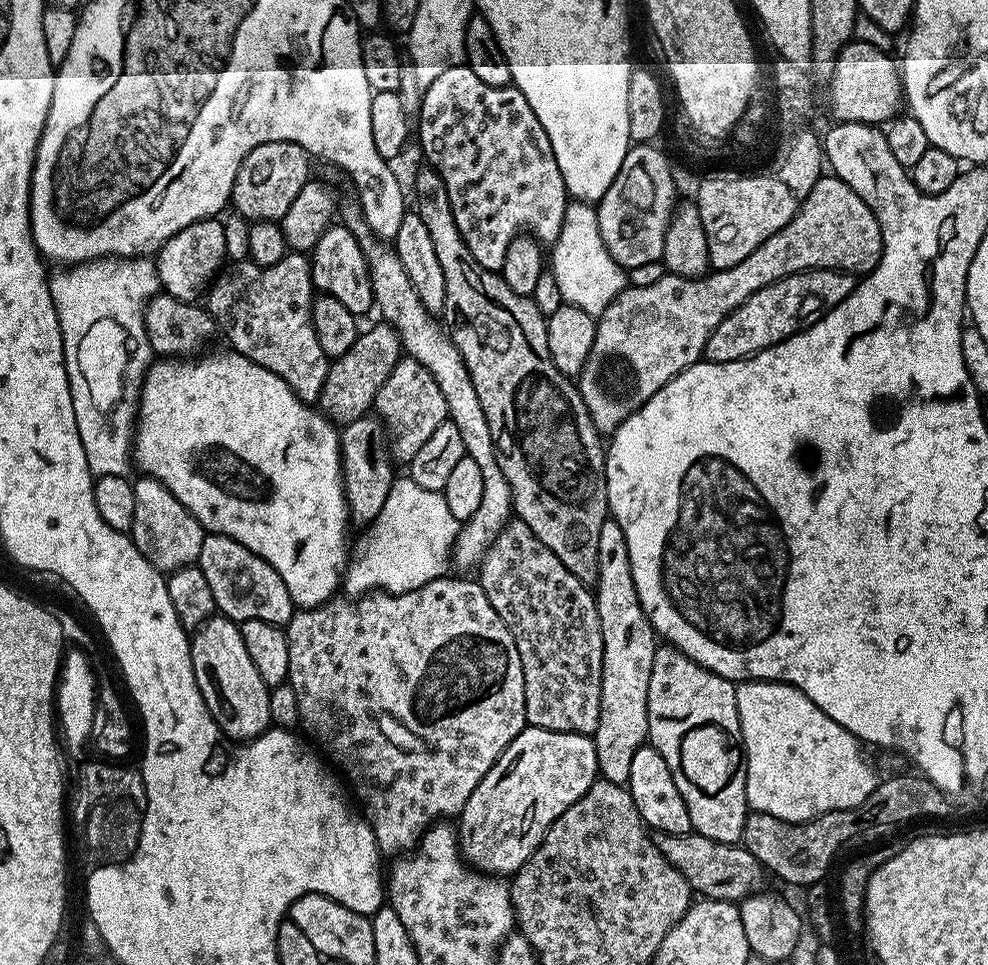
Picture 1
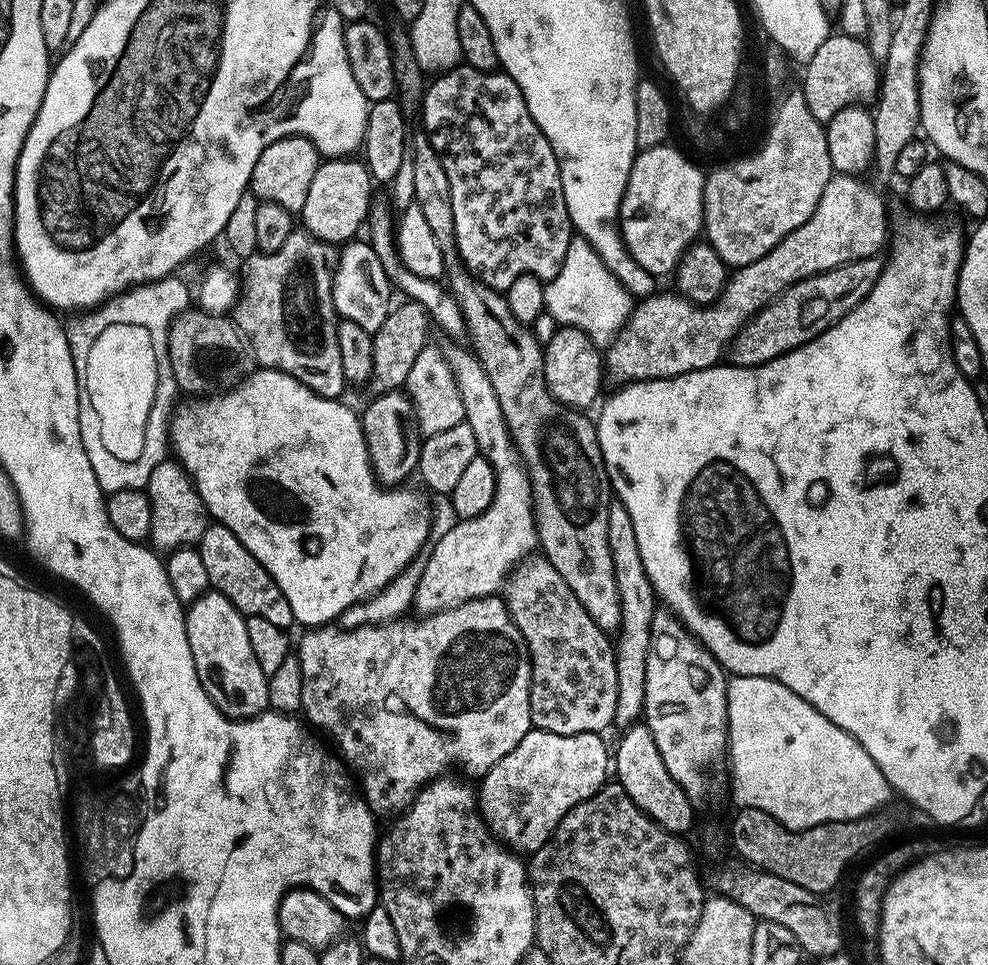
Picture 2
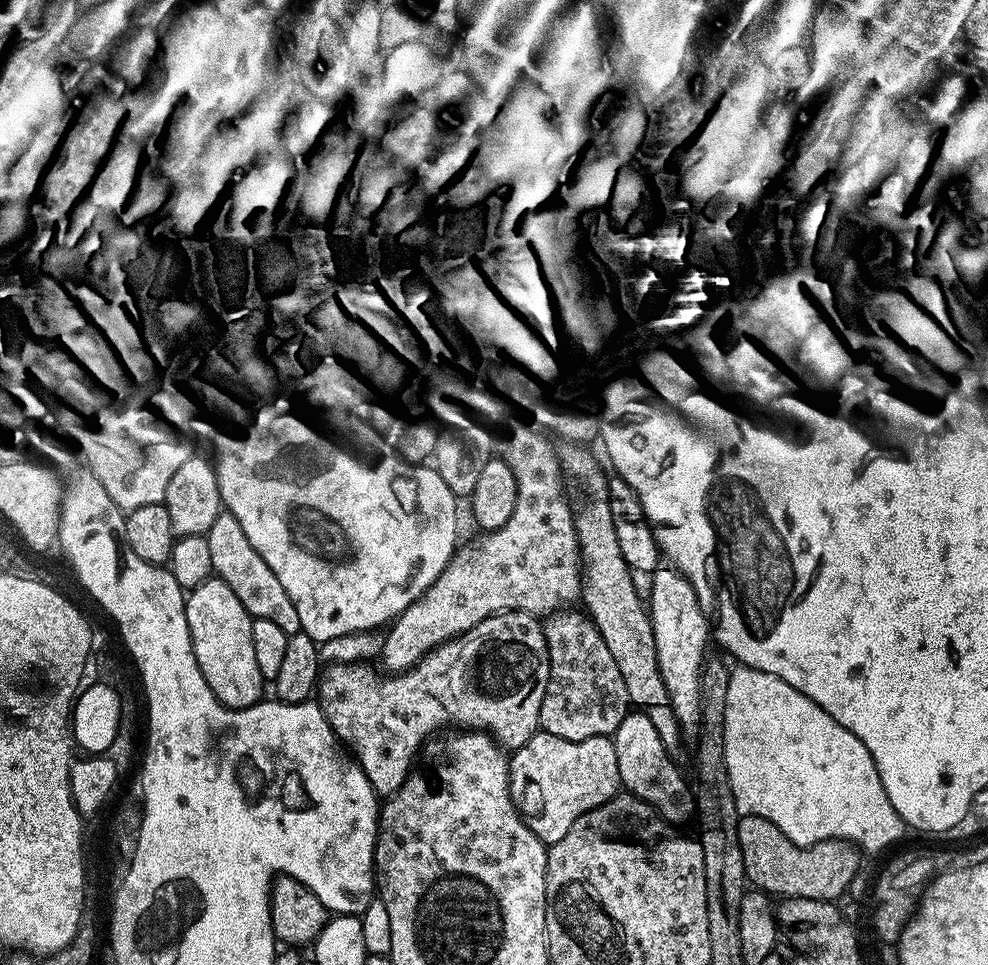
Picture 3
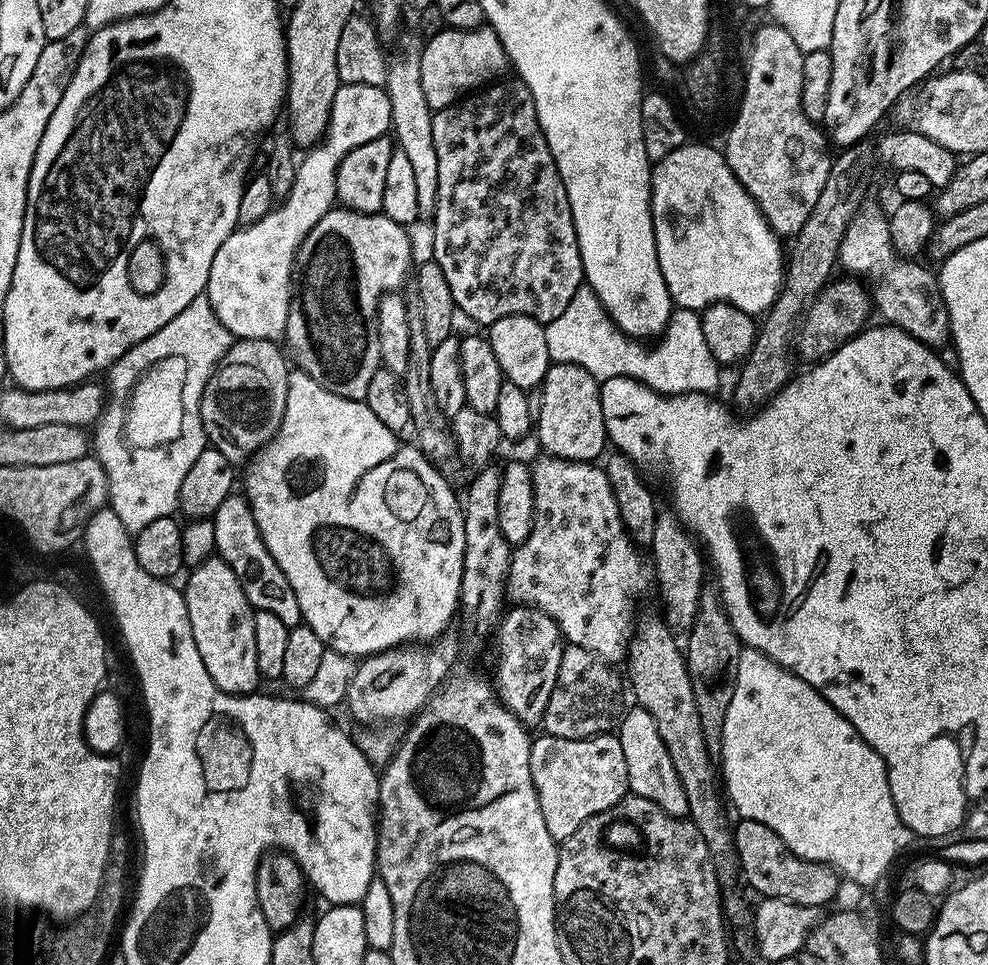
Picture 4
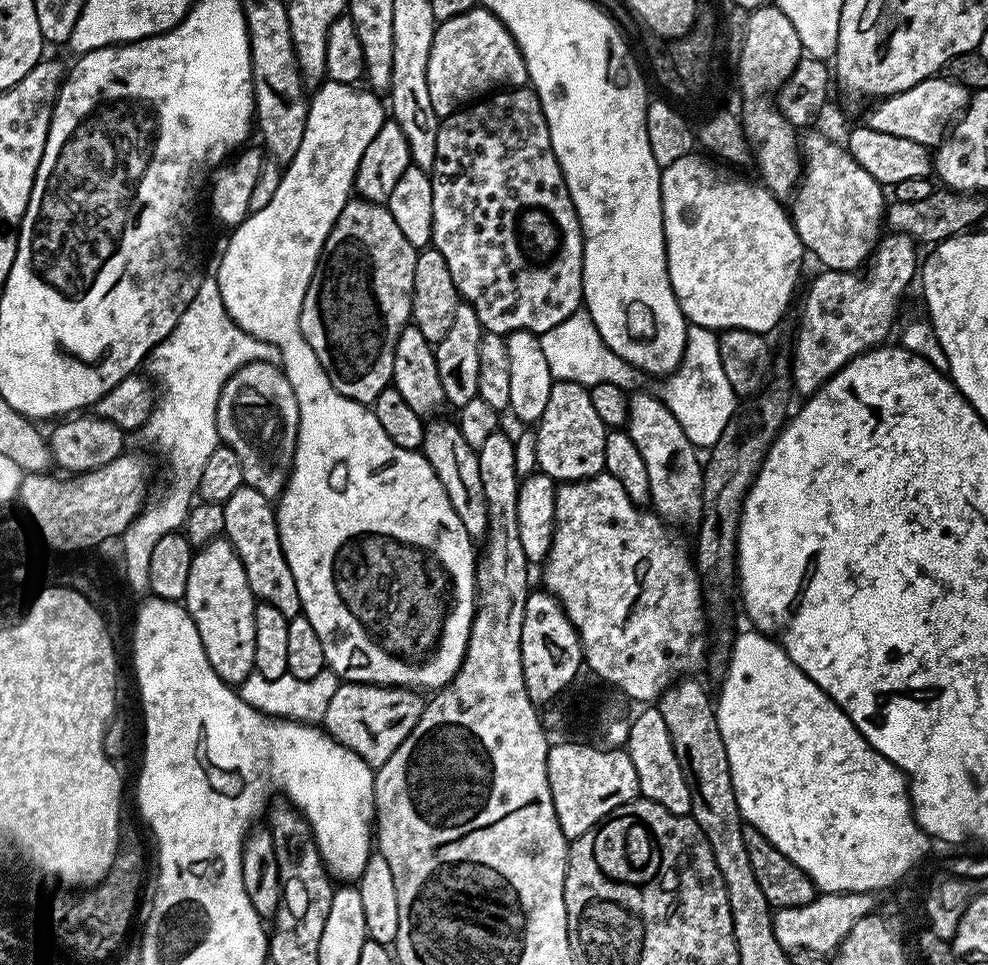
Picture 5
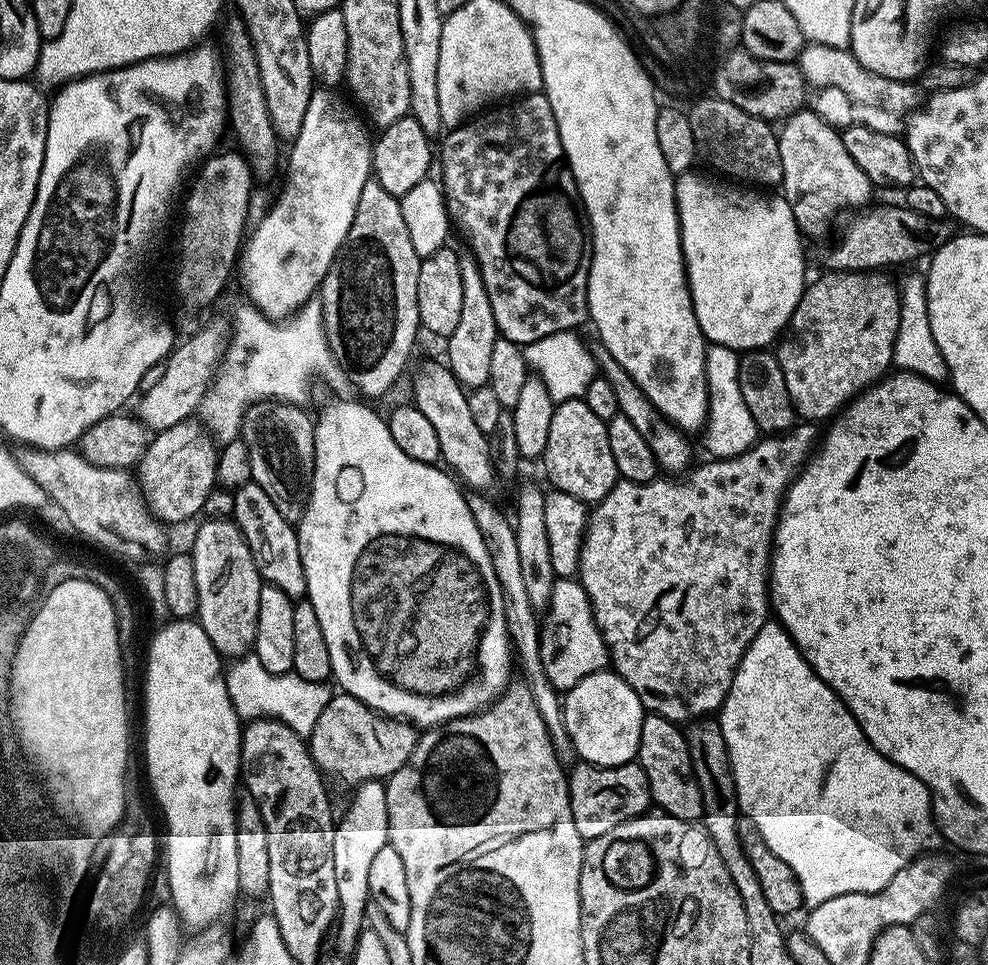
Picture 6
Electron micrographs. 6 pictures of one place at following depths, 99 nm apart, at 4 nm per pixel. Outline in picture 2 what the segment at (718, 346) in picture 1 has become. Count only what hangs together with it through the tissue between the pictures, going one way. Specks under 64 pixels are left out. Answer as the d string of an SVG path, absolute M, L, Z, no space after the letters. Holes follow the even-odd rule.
M871 256L791 284L782 295L757 312L732 339L726 353L727 363L736 368L753 368L810 342L832 324L837 324L846 314L850 314L850 310L854 310L854 306L858 306L858 302L870 294L883 269L884 260L880 256Z

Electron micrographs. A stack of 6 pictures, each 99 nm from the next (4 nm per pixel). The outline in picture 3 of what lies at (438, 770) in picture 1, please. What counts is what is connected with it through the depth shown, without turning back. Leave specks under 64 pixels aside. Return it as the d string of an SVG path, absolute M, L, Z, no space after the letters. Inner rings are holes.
M530 612L494 614L461 636L439 644L415 668L403 674L388 674L383 680L372 666L368 662L327 665L318 681L318 703L326 722L330 722L340 743L360 765L377 797L387 798L397 792L408 777L424 741L441 730L453 726L486 730L501 748L515 750L530 742L540 728L550 662L544 627Z

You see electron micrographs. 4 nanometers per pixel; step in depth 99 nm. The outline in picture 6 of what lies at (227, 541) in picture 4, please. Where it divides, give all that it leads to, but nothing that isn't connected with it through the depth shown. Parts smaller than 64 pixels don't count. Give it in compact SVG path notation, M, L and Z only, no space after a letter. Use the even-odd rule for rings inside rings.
M251 482L235 489L232 516L236 525L240 527L240 533L246 542L246 546L250 546L250 554L254 558L254 566L258 566L261 581L282 590L293 602L303 601L308 595L306 590L306 570L302 570L302 554L298 550L298 538L296 537L293 521L285 518L280 513L280 508L274 506L274 502L270 502L270 494L266 494L266 490L262 490L262 486Z

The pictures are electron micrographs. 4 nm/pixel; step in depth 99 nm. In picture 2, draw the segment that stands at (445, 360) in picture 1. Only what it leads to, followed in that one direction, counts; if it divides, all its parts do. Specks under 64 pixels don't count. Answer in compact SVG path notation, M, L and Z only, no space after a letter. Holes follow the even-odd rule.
M445 347L443 353L458 382L464 407L464 423L474 430L477 453L490 462L496 475L494 502L490 502L490 506L486 506L478 518L457 520L454 527L446 530L446 534L435 537L431 545L432 553L430 548L428 562L422 566L420 582L416 587L414 608L420 611L417 613L421 617L433 616L435 612L471 600L497 595L507 584L513 570L523 560L529 559L538 548L532 483L524 459L520 457L520 451L506 426L502 402L498 402L498 394L494 394L494 386L486 370L480 365L478 357L465 348Z

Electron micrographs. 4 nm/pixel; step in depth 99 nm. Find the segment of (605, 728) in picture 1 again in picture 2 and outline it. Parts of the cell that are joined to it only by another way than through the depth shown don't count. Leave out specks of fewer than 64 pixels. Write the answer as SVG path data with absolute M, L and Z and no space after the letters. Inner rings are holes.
M619 502L612 503L606 514L606 538L610 542L610 554L614 562L614 578L618 582L618 598L622 606L622 622L618 629L619 640L615 641L616 669L618 670L618 706L616 707L615 727L627 730L644 715L644 691L646 690L646 654L650 646L650 622L658 607L658 597L650 578L646 574L646 566L642 564L642 554L638 554L638 537L634 534L634 522L630 518L630 510Z

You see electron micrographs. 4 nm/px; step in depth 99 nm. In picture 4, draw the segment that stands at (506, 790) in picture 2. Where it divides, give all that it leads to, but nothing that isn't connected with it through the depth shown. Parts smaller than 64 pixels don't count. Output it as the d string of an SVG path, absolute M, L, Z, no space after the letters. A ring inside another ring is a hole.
M547 734L537 735L530 752L530 774L534 778L536 793L542 806L542 818L546 818L546 830L557 842L563 842L594 814L614 806L623 796L629 795L628 775L626 774L626 754L622 754L619 735L601 734L586 740L567 740Z

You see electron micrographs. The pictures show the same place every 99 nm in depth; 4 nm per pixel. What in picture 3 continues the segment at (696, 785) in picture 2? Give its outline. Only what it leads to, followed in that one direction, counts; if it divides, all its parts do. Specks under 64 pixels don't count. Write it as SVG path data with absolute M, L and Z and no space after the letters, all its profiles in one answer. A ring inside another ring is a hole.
M661 566L656 569L652 575L646 607L650 626L654 630L654 650L658 654L658 670L662 674L662 682L666 682L666 690L676 715L676 722L681 729L695 729L700 723L700 675L706 661L704 651L708 648L708 640L710 644L710 621L698 602L698 594L694 586L690 586L687 578L674 566Z

